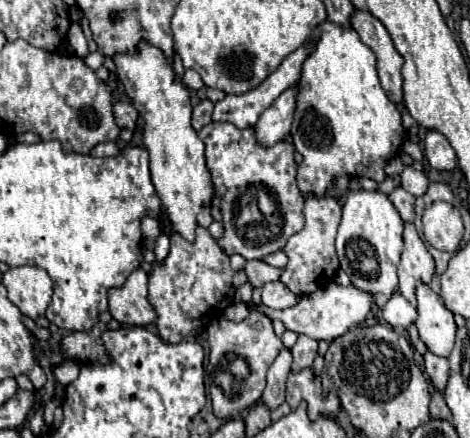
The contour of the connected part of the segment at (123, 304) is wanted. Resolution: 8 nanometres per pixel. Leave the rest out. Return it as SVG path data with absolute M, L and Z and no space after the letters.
M136 269L122 289L110 289L108 303L112 317L122 325L146 327L158 317L148 301L148 277L144 269Z

